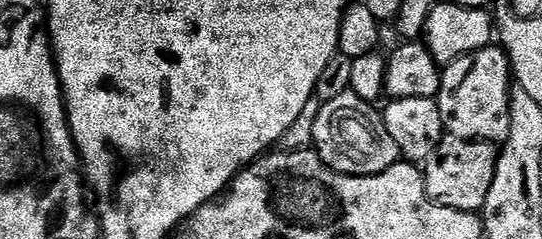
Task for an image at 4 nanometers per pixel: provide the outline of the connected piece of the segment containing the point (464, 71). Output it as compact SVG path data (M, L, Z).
M490 46L473 52L455 61L454 64L444 65L441 74L441 88L437 91L436 101L439 114L443 118L446 133L455 140L480 140L494 146L500 145L509 136L509 98L511 95L511 69L509 57L504 48Z

